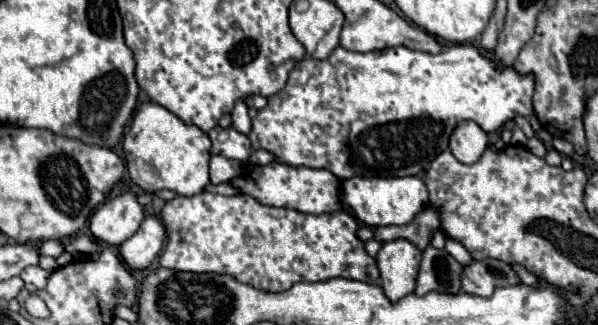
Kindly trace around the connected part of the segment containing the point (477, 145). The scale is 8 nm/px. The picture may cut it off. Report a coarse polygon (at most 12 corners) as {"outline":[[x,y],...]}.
{"outline":[[460,122],[450,150],[464,164],[474,164],[488,136],[474,122]]}

